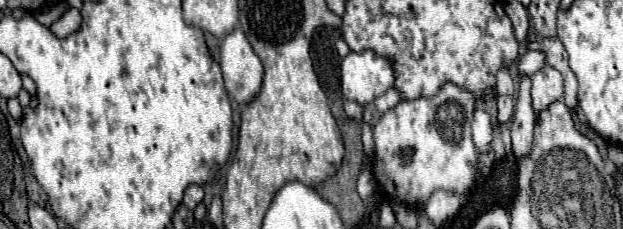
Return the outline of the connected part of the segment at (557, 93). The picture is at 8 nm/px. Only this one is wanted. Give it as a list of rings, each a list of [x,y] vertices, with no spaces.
[[[545,65],[531,79],[533,79],[531,97],[533,97],[535,115],[539,115],[543,109],[547,109],[547,105],[563,99],[563,77],[553,67]]]

